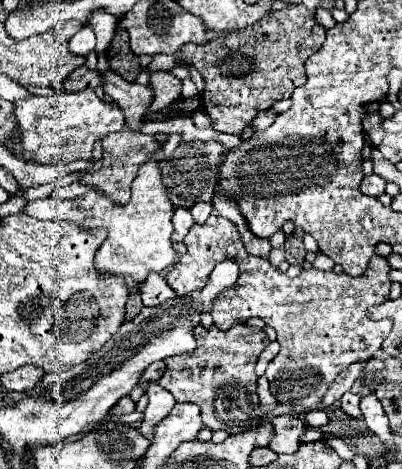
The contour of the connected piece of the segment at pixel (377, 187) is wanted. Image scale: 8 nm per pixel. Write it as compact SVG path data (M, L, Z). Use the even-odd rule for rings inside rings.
M374 173L364 177L362 183L360 183L360 191L364 195L370 195L370 197L380 197L384 193L384 189L386 189L386 181L382 177L374 175Z

